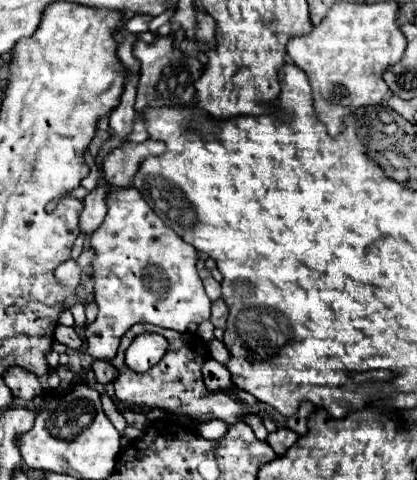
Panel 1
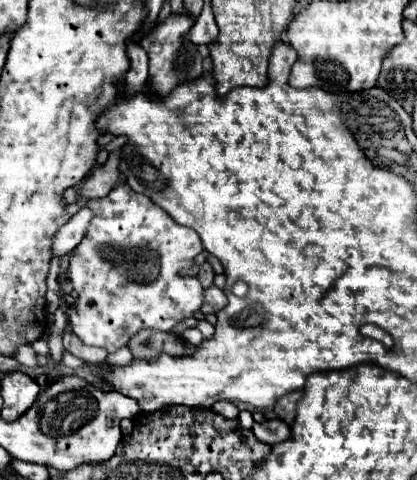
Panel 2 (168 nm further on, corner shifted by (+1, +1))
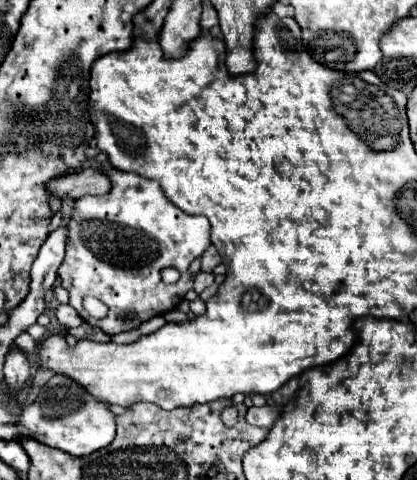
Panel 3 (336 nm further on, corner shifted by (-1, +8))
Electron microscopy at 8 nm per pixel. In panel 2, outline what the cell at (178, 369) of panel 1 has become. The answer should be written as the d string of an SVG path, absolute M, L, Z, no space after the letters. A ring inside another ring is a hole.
M138 331L128 341L128 349L132 351L134 359L144 359L144 361L152 361L160 353L166 353L172 357L186 355L182 337L174 333L164 333L164 331Z

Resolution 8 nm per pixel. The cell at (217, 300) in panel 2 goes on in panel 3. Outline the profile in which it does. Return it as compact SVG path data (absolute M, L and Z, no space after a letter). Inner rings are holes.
M200 270L200 272L194 276L194 290L196 290L196 294L202 294L202 290L208 288L212 282L214 282L214 274L208 274L208 272L202 272L202 270Z

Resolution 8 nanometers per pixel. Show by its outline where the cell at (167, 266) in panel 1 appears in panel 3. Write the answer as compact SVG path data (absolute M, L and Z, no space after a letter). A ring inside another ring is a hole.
M102 168L102 172L110 178L112 190L110 190L108 194L104 194L104 196L82 196L82 198L76 200L74 210L72 210L72 214L70 214L70 218L68 218L68 224L66 224L66 228L68 228L66 258L64 258L62 266L58 268L58 276L60 276L60 280L62 280L62 286L64 286L64 288L68 290L68 294L70 294L70 306L72 306L90 326L96 326L96 328L104 330L106 334L114 336L114 334L118 334L118 332L138 328L140 322L144 322L144 320L148 320L148 318L152 318L152 316L164 314L164 312L168 312L168 310L172 310L172 308L176 308L176 306L180 304L180 300L184 298L184 294L192 288L192 276L188 274L190 262L196 260L196 258L200 258L202 252L210 246L210 222L208 222L204 216L190 216L190 214L182 212L178 206L174 206L170 200L166 200L164 192L162 192L162 188L160 188L160 184L158 184L158 180L150 180L150 178L144 178L144 176L136 174L136 172L122 172L122 170L114 170L114 168ZM164 268L176 268L176 270L180 272L180 280L178 280L176 284L164 284L164 282L162 282L162 276L160 276L160 272L162 272ZM86 296L94 296L94 298L102 300L102 302L108 306L108 316L104 316L104 318L100 318L100 320L98 320L98 318L92 318L92 316L84 310L84 306L82 306L82 300L84 300ZM128 314L132 316L130 320L126 320Z

